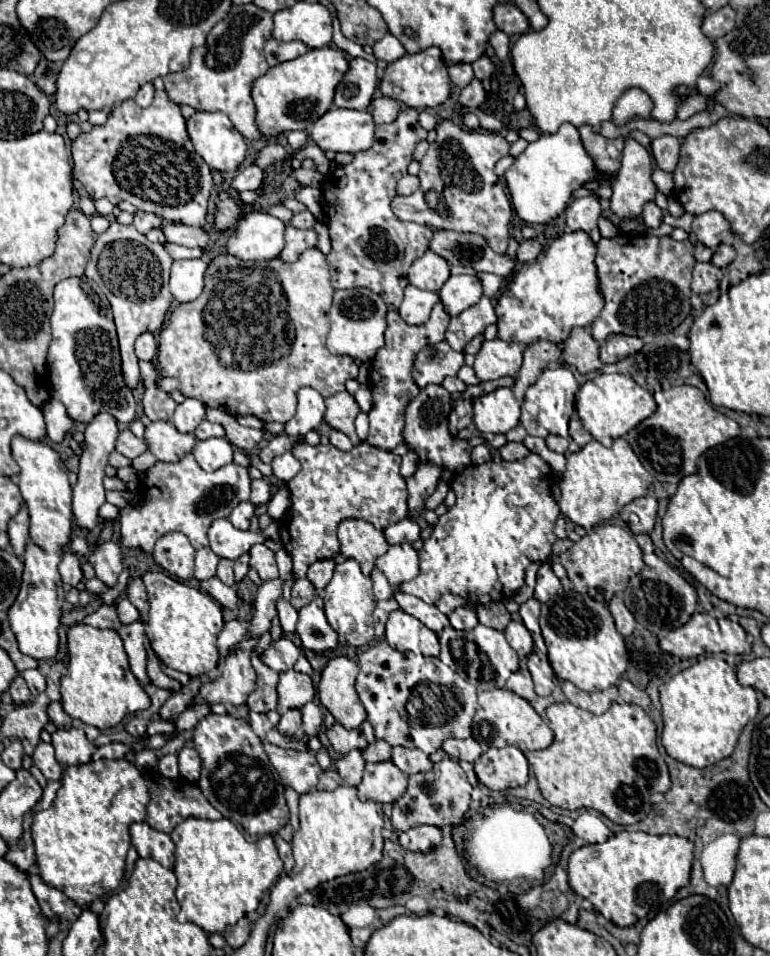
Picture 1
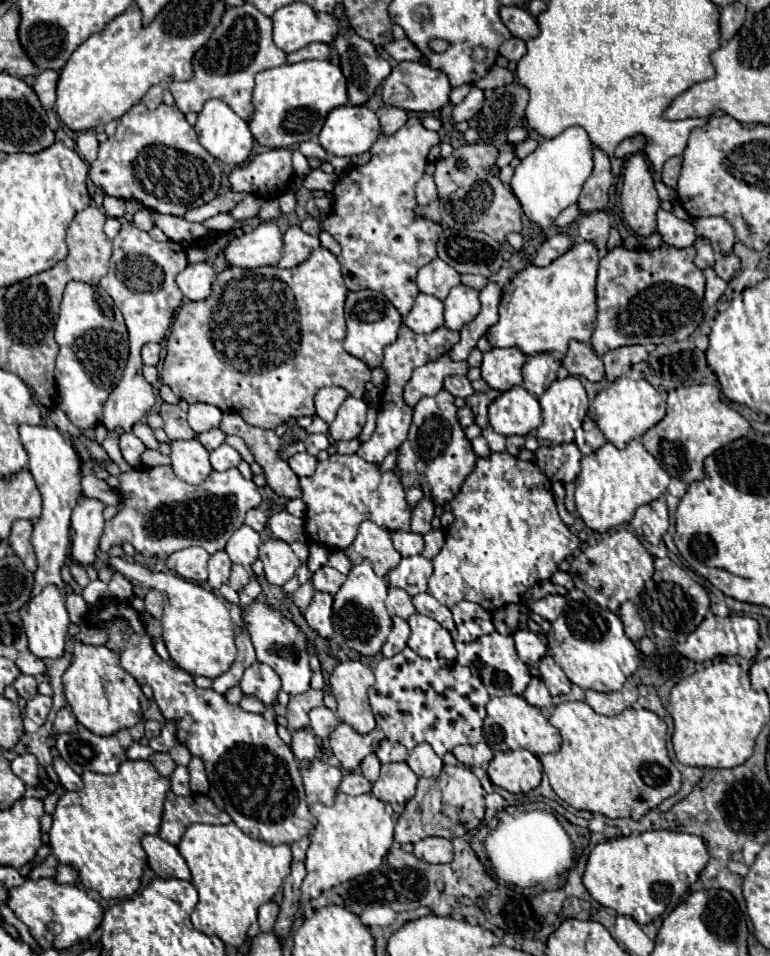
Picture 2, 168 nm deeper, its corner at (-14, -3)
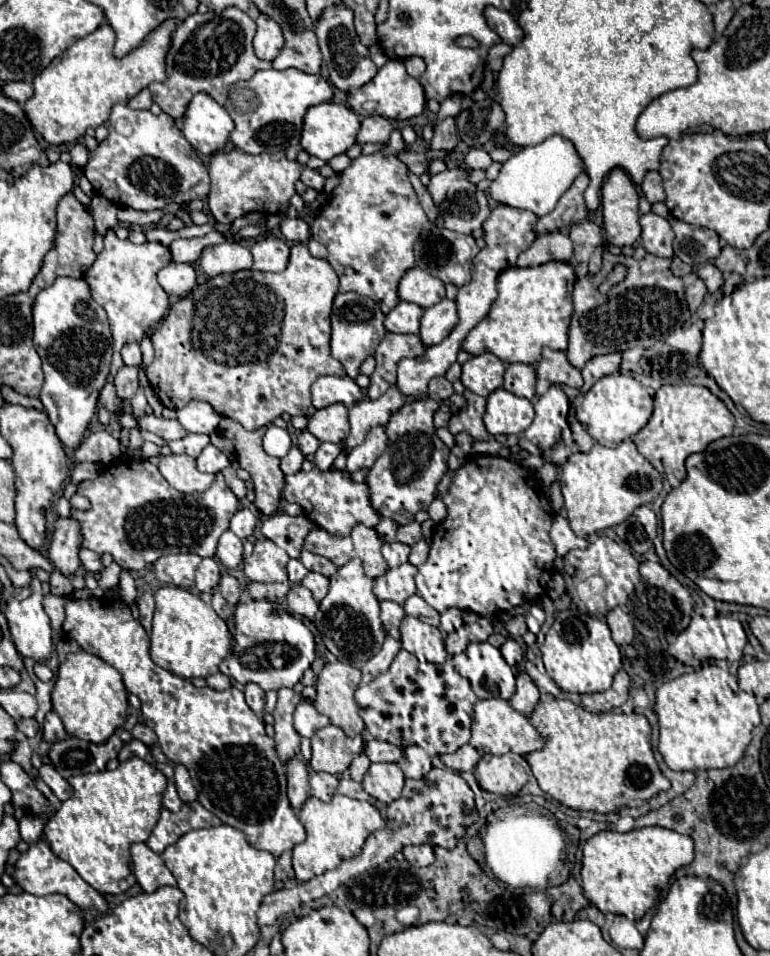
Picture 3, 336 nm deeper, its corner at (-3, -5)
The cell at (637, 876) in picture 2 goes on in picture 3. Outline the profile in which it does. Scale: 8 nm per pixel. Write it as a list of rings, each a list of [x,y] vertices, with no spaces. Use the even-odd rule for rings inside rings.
[[[641,827],[627,833],[599,831],[583,847],[583,893],[603,913],[641,919],[667,889],[669,877],[693,861],[693,839],[665,827]]]

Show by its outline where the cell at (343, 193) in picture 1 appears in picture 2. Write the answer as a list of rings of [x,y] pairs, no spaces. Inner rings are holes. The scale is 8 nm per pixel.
[[[410,117],[402,129],[392,135],[380,135],[370,149],[370,161],[362,167],[352,167],[346,175],[342,175],[332,191],[334,205],[332,213],[324,219],[322,229],[326,229],[342,247],[340,263],[342,263],[342,277],[350,291],[360,289],[374,289],[384,293],[400,315],[408,315],[416,295],[420,293],[416,287],[416,273],[420,267],[428,265],[436,259],[436,243],[442,235],[442,227],[428,219],[414,219],[414,185],[424,175],[424,167],[428,161],[430,147],[440,145],[440,135],[436,131],[428,131],[422,125],[420,117]]]

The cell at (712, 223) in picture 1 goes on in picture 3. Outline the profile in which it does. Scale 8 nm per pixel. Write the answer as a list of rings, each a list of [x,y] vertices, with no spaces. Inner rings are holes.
[[[669,217],[669,223],[675,231],[673,251],[687,265],[703,265],[713,261],[721,251],[721,239],[715,231],[705,227],[695,227],[675,217]]]

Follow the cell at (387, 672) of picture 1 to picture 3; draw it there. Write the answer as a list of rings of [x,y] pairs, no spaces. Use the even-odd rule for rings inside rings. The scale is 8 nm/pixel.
[[[401,649],[387,673],[355,691],[355,701],[367,731],[375,739],[393,743],[401,749],[413,743],[423,747],[429,755],[443,755],[455,753],[469,741],[477,695],[473,693],[469,681],[455,671],[451,659],[443,665],[427,661],[421,663],[415,655]]]

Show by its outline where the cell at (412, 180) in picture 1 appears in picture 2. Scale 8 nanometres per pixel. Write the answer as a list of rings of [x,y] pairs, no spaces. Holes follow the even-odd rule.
[[[424,175],[418,183],[416,183],[416,201],[420,205],[426,205],[430,201],[434,201],[438,197],[438,191],[436,191],[436,183],[432,179],[432,175]]]

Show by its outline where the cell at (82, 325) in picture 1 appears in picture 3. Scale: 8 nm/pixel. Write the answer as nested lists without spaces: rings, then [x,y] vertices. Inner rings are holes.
[[[57,277],[49,289],[43,289],[35,297],[33,345],[41,357],[45,375],[39,399],[55,425],[59,441],[69,449],[77,449],[83,445],[99,391],[109,375],[113,349],[107,315],[103,307],[93,301],[85,279]]]

